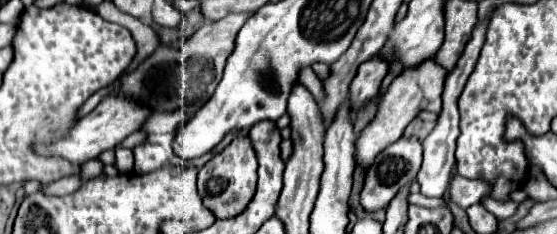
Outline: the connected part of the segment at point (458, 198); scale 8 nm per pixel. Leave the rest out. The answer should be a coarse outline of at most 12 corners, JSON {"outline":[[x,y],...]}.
{"outline":[[453,175],[449,201],[467,209],[487,193],[483,181]]}

